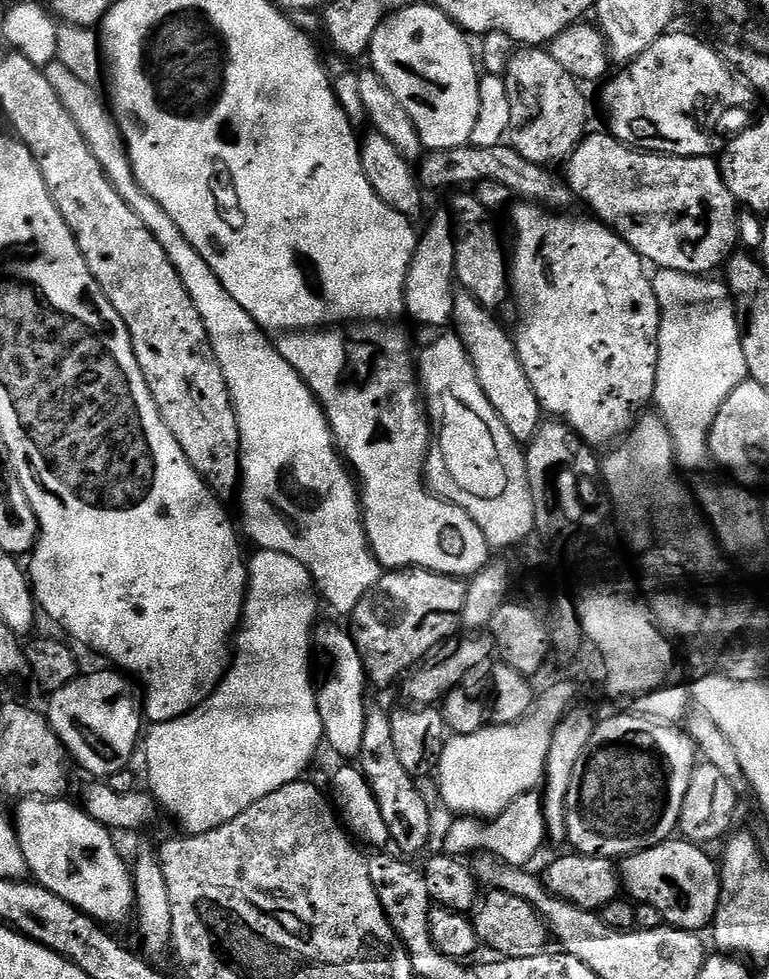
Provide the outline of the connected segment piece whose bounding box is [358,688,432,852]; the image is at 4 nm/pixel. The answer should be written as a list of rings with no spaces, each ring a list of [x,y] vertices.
[[[382,688],[368,695],[366,702],[366,729],[362,738],[362,750],[358,757],[358,766],[368,781],[371,782],[373,794],[377,799],[378,806],[380,806],[384,822],[388,826],[391,841],[397,844],[398,847],[410,852],[414,846],[422,846],[428,840],[428,829],[432,826],[431,805],[425,799],[417,781],[402,766],[398,754],[395,753],[395,743],[394,738],[391,737],[391,727],[393,725],[392,713],[396,705],[394,705],[394,696],[391,692],[391,689]]]

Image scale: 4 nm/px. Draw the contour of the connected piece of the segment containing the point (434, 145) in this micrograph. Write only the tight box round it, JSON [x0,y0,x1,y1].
[370,2,481,152]

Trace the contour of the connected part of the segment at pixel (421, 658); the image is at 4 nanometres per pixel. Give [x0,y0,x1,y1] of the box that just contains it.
[350,568,467,686]

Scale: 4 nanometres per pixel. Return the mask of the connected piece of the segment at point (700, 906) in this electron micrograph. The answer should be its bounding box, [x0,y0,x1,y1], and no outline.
[619,838,720,932]

